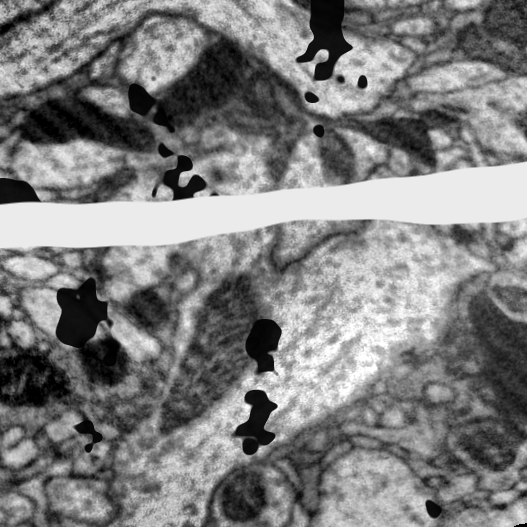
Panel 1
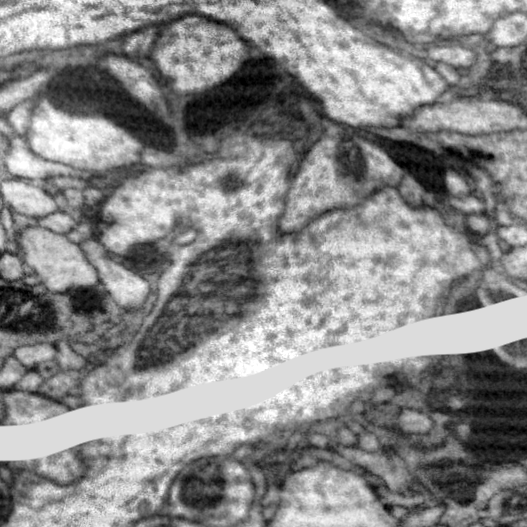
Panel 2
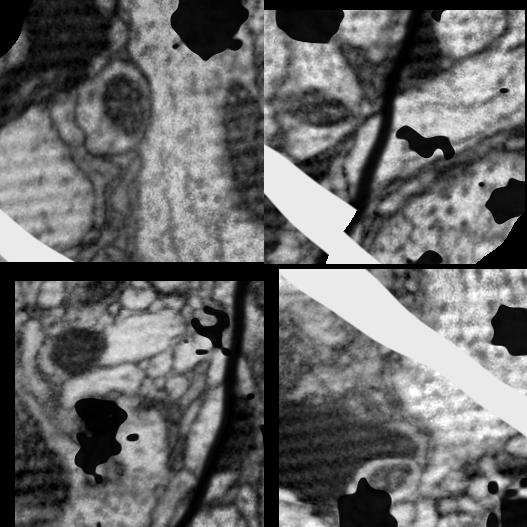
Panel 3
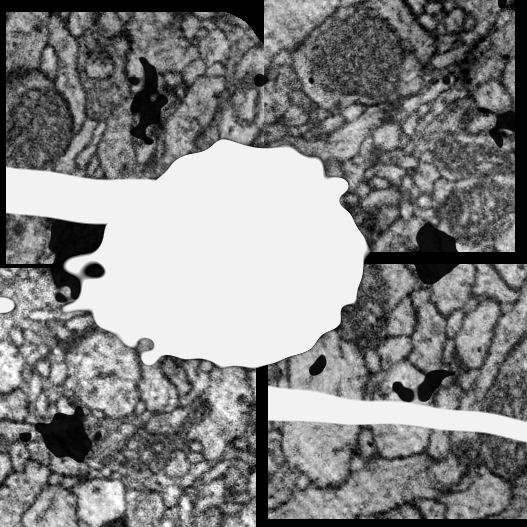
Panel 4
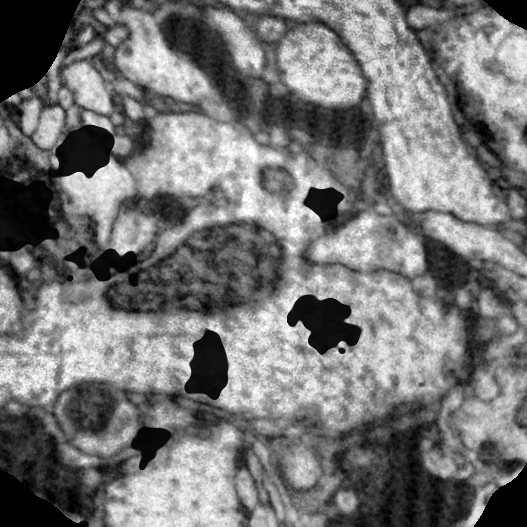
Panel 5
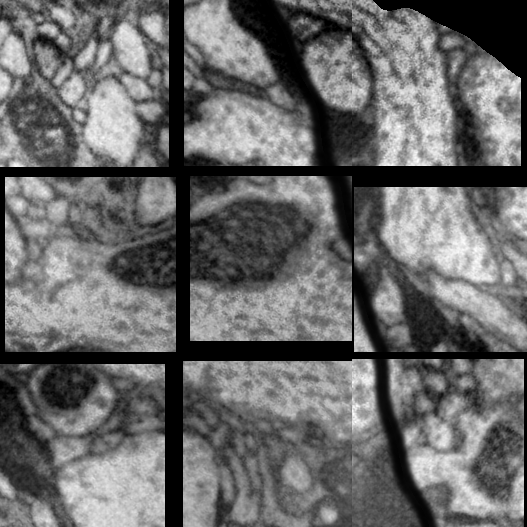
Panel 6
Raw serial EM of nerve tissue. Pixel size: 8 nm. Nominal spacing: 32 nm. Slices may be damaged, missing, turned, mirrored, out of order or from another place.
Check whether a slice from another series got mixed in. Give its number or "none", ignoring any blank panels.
4

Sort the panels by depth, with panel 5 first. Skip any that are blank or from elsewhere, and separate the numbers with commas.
5, 6, 2, 1, 3

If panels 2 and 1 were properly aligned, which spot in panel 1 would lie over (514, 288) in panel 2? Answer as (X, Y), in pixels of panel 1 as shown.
(524, 284)

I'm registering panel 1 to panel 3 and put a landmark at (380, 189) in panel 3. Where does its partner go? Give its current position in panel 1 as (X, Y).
(355, 31)

